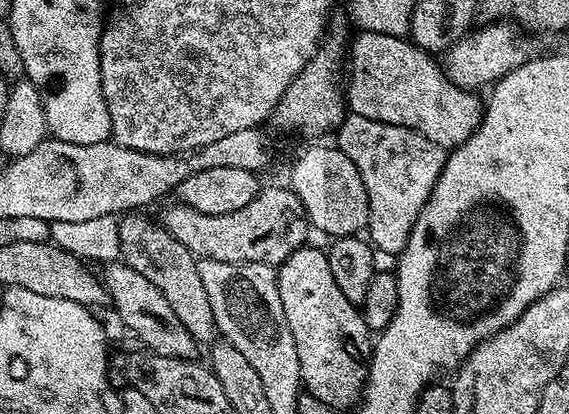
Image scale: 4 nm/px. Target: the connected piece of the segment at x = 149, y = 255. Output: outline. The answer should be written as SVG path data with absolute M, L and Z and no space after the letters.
M124 214L119 217L121 238L120 255L123 263L128 264L142 278L149 280L153 286L158 286L160 293L170 302L175 316L182 321L182 326L190 330L197 345L208 346L217 339L214 310L210 310L210 298L206 298L206 290L202 287L202 278L198 278L197 257L192 255L174 234L165 230L164 225L152 220L148 214Z

